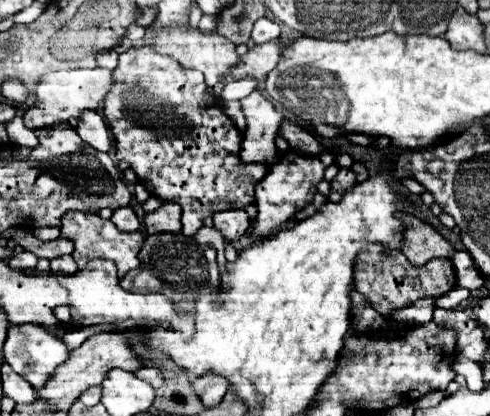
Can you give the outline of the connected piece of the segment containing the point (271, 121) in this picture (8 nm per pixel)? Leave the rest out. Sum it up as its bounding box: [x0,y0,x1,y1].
[240,90,284,166]

